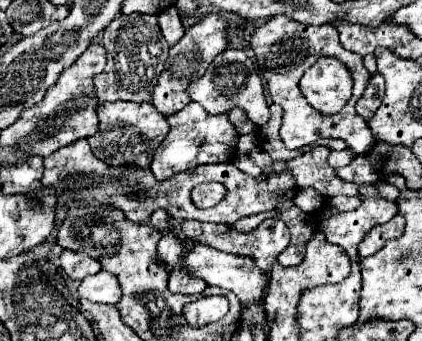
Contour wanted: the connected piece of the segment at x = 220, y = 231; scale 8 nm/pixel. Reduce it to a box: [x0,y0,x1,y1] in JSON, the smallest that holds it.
[179,219,291,273]

